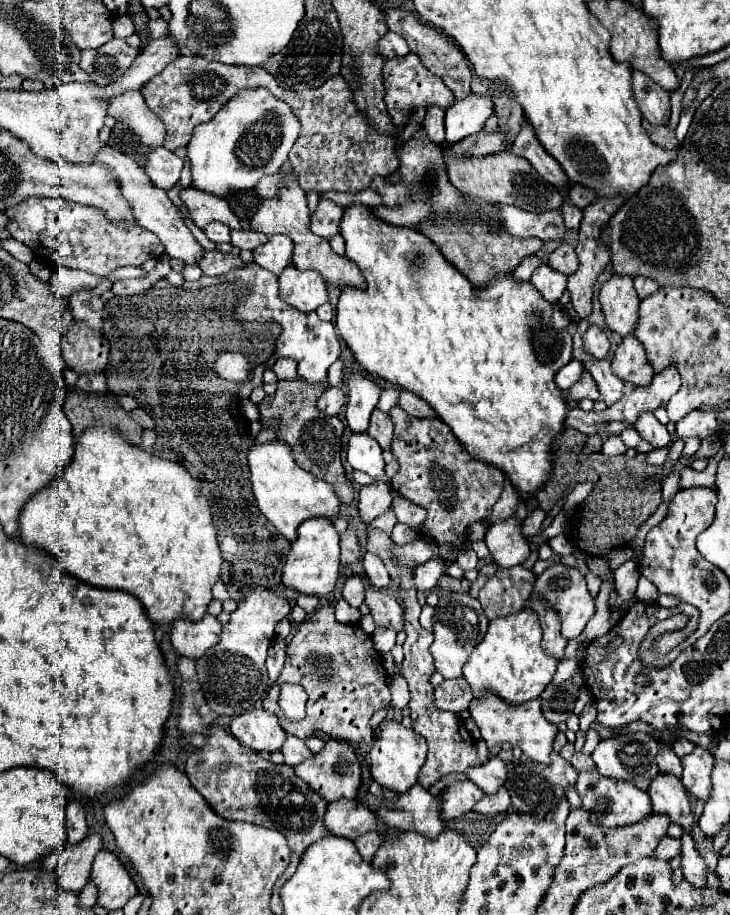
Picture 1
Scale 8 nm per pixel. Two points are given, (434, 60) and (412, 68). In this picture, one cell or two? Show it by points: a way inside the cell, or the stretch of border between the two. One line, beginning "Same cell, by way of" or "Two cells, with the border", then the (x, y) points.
Two cells, with the border (410, 51), (419, 55), (421, 62), (445, 83), (445, 86), (454, 94), (456, 101)

